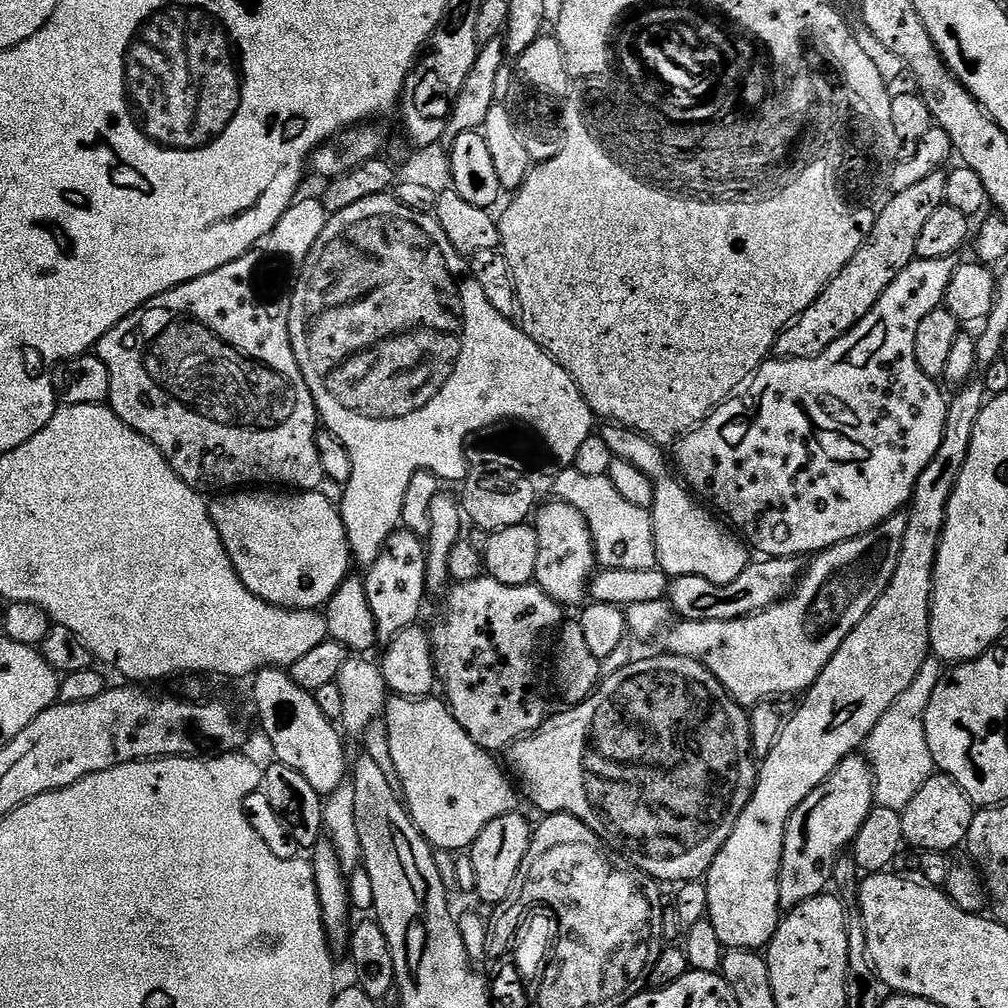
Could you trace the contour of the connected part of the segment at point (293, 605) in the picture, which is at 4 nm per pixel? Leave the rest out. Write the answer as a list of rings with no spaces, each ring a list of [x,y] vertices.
[[[228,490],[209,503],[208,512],[222,538],[222,546],[226,546],[226,554],[230,554],[238,578],[242,578],[250,594],[268,604],[298,612],[323,609],[350,576],[348,535],[340,509],[318,490],[300,490],[295,494],[281,494],[276,490]]]

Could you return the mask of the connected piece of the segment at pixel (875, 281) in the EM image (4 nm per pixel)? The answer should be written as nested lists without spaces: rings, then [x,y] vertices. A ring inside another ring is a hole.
[[[941,170],[930,174],[930,178],[922,178],[922,182],[910,186],[910,190],[902,190],[889,195],[884,209],[880,211],[874,222],[871,234],[858,250],[858,254],[854,254],[854,258],[850,258],[846,267],[825,286],[820,297],[800,315],[799,320],[789,324],[780,332],[774,349],[777,357],[789,360],[814,358],[818,354],[822,354],[822,350],[826,350],[834,342],[838,342],[838,338],[842,338],[859,320],[866,318],[866,314],[870,314],[870,310],[874,310],[878,298],[882,298],[882,294],[886,294],[886,286],[890,286],[890,282],[894,282],[894,278],[898,278],[898,274],[902,274],[902,270],[906,270],[906,266],[910,266],[910,262],[917,259],[918,234],[922,234],[926,221],[934,215],[934,210],[938,210],[938,206],[945,204],[947,177],[948,172]]]

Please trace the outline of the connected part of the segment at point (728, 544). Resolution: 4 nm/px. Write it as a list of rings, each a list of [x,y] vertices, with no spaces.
[[[619,426],[605,428],[608,429],[603,429],[602,435],[604,441],[610,446],[613,457],[638,466],[638,470],[642,470],[642,474],[646,474],[652,480],[654,502],[650,511],[654,526],[654,542],[656,543],[656,563],[660,571],[666,573],[670,578],[697,576],[706,578],[715,584],[734,582],[734,578],[738,578],[738,574],[742,574],[742,570],[746,570],[750,563],[749,549],[746,547],[745,541],[735,531],[725,527],[677,479],[670,467],[669,457],[668,460],[664,457],[665,449],[661,445],[654,443],[649,436],[641,436],[639,432],[632,432],[628,428]]]

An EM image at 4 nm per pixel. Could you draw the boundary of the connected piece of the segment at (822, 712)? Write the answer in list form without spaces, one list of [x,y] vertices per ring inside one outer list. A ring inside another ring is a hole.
[[[973,378],[969,380],[967,384],[957,387],[955,392],[956,397],[951,397],[951,399],[948,400],[946,426],[942,430],[942,442],[938,445],[938,451],[934,453],[934,458],[930,458],[930,466],[926,466],[926,470],[922,470],[922,474],[918,479],[916,479],[916,489],[912,491],[910,507],[906,512],[908,518],[908,521],[906,522],[906,538],[902,538],[902,554],[898,554],[898,570],[894,570],[894,578],[890,578],[890,586],[886,586],[886,590],[882,595],[880,595],[878,602],[874,602],[874,606],[868,611],[866,618],[862,618],[862,622],[858,622],[858,626],[854,626],[854,630],[846,638],[846,642],[842,642],[842,646],[836,651],[834,658],[830,658],[830,662],[825,666],[824,672],[814,681],[811,688],[808,689],[806,695],[803,697],[803,700],[805,699],[804,705],[802,705],[793,716],[791,713],[791,715],[787,717],[784,729],[780,731],[780,736],[776,740],[775,746],[772,747],[768,756],[763,757],[762,763],[759,765],[756,778],[756,789],[752,791],[752,797],[746,806],[746,810],[742,810],[742,814],[738,818],[738,822],[734,826],[734,830],[730,834],[726,846],[722,846],[722,850],[717,854],[714,858],[714,862],[710,866],[710,870],[706,877],[706,883],[708,886],[708,920],[714,926],[714,930],[718,933],[718,938],[723,942],[725,949],[767,949],[768,943],[770,943],[774,938],[776,928],[780,925],[782,919],[782,909],[780,906],[780,863],[784,857],[784,835],[786,834],[786,826],[790,822],[794,810],[798,810],[798,806],[812,793],[813,790],[827,782],[832,771],[837,768],[844,759],[853,755],[857,750],[863,749],[865,740],[868,739],[868,735],[870,735],[874,730],[874,726],[878,726],[882,714],[886,714],[886,710],[890,710],[890,706],[894,706],[894,702],[902,694],[902,690],[906,690],[906,686],[910,686],[910,682],[914,682],[914,678],[918,678],[918,670],[922,670],[924,663],[930,659],[930,653],[932,652],[932,639],[930,638],[930,618],[932,617],[932,573],[936,570],[936,555],[940,549],[940,539],[944,533],[946,509],[948,509],[948,503],[950,502],[950,494],[954,490],[958,478],[962,474],[962,466],[966,466],[966,458],[970,454],[970,442],[974,438],[974,422],[978,422],[978,414],[982,414],[982,410],[986,403],[983,379]]]

